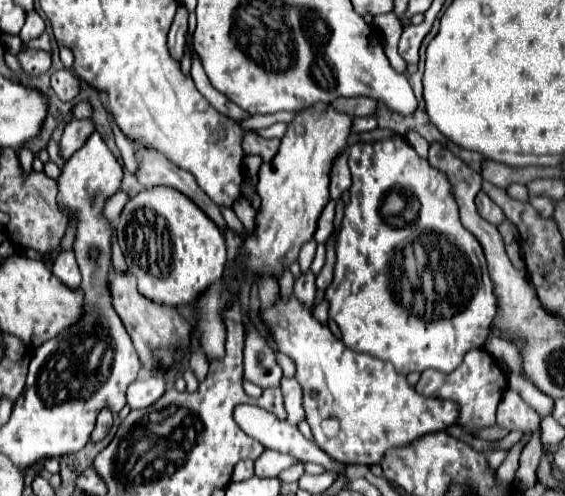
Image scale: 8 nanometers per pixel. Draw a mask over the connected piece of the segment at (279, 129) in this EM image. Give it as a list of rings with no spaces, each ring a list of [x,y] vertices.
[[[275,123],[275,125],[271,125],[269,129],[259,129],[257,133],[263,135],[263,137],[267,137],[267,139],[271,139],[271,137],[281,139],[281,137],[285,135],[285,131],[287,131],[287,123]]]

